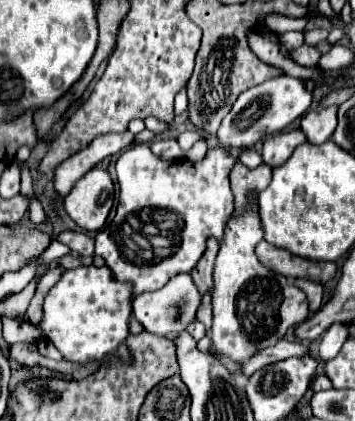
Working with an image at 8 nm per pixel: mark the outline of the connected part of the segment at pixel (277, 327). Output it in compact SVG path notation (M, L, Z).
M255 205L255 209L251 209L251 211L243 209L243 213L233 213L229 217L229 221L225 225L225 235L221 239L221 249L217 253L215 271L213 271L215 287L213 287L211 353L221 353L237 363L243 363L257 351L263 351L265 347L275 345L275 341L279 341L287 333L287 329L303 323L309 315L305 293L301 289L297 289L287 277L277 275L271 269L267 269L265 265L261 265L261 261L255 255L255 245L263 239L263 225L261 225L261 217L259 217L257 209L259 207Z

